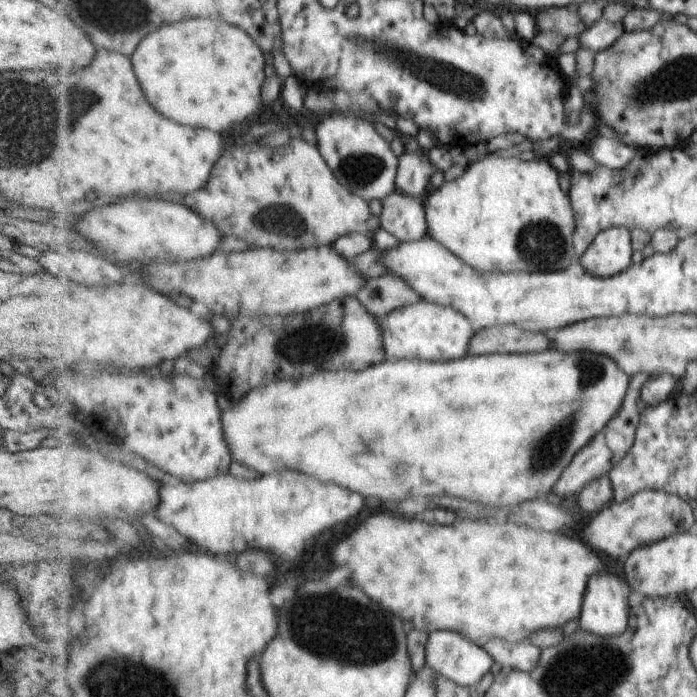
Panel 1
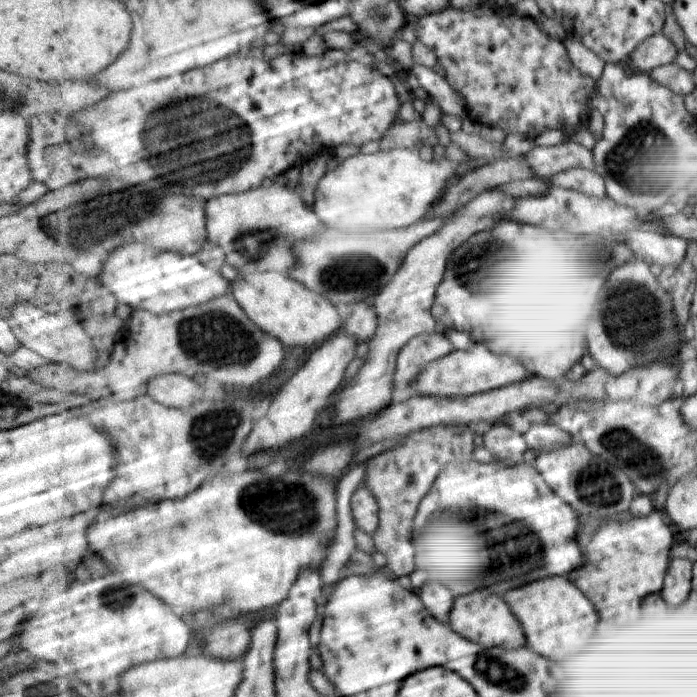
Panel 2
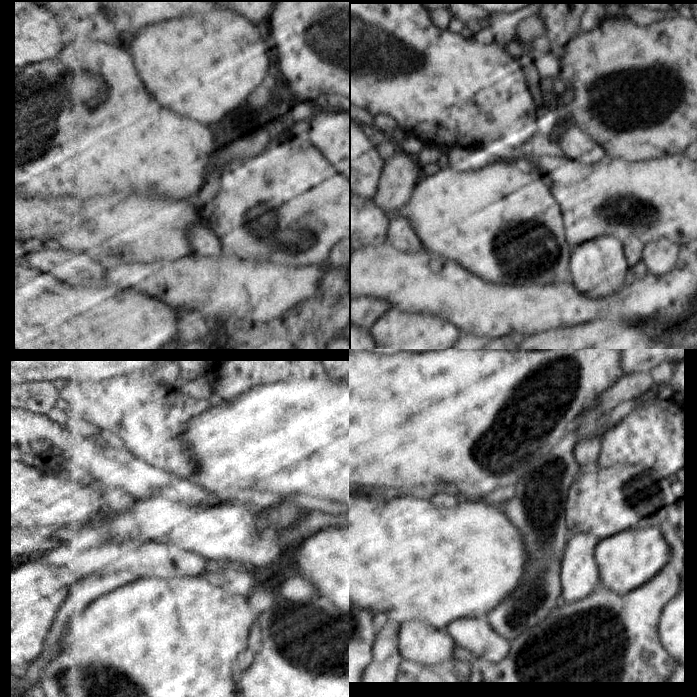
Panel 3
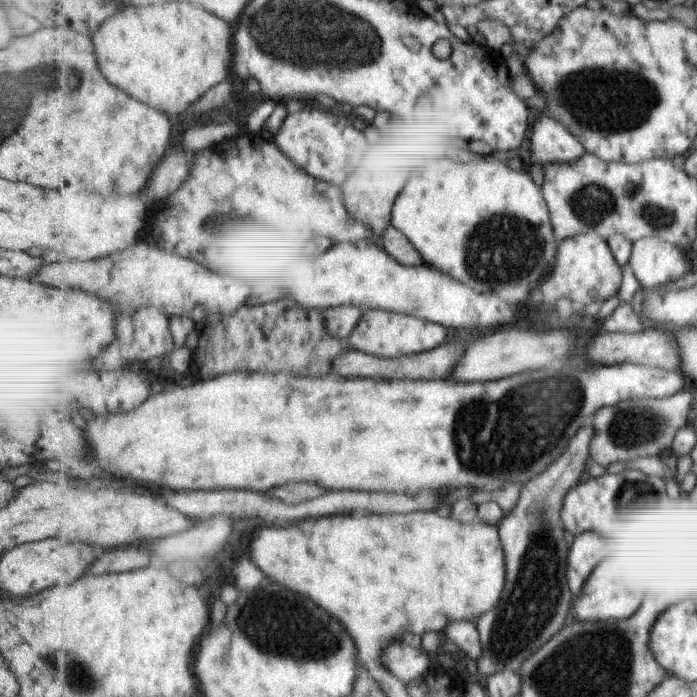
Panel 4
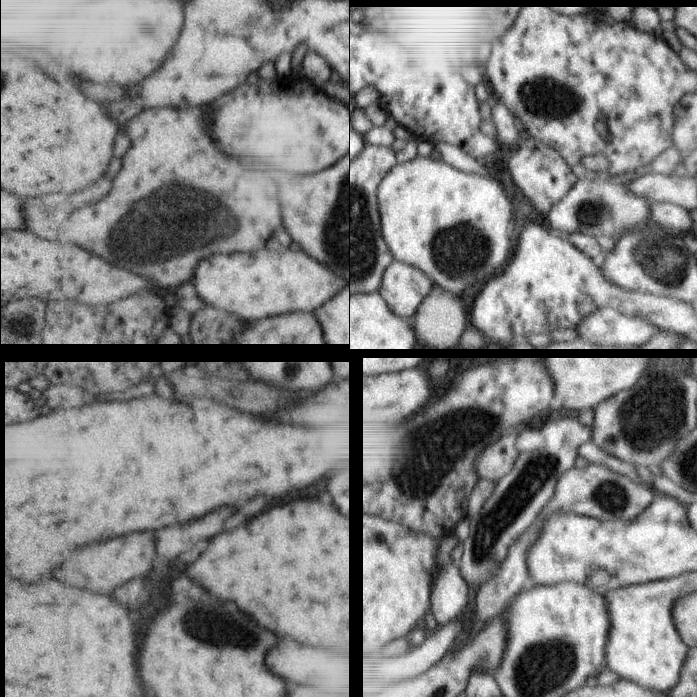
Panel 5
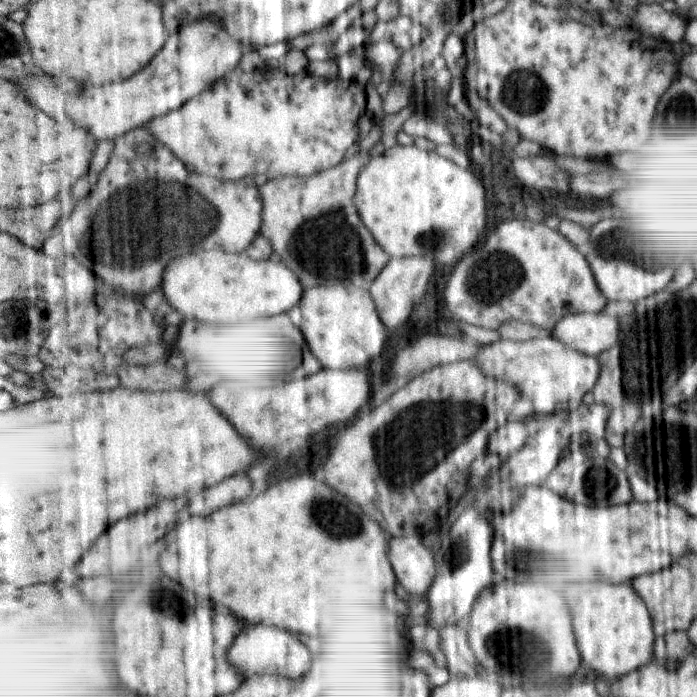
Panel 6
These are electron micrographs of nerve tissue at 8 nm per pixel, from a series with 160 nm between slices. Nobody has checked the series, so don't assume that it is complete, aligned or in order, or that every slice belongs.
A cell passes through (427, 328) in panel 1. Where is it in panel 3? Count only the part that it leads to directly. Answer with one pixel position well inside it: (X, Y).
(405, 342)

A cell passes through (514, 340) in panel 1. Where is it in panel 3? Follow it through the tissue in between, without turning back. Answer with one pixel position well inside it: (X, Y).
(471, 348)

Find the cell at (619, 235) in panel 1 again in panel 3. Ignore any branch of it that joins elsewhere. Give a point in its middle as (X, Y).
(600, 267)

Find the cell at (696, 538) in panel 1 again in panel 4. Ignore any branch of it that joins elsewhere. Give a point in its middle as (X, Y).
(614, 592)

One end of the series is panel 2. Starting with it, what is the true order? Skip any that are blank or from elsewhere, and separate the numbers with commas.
2, 6, 5, 4, 3, 1

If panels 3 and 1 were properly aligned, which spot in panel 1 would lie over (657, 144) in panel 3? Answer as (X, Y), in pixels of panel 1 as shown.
(655, 141)

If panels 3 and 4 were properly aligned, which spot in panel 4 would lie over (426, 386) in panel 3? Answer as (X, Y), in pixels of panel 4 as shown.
(440, 402)

